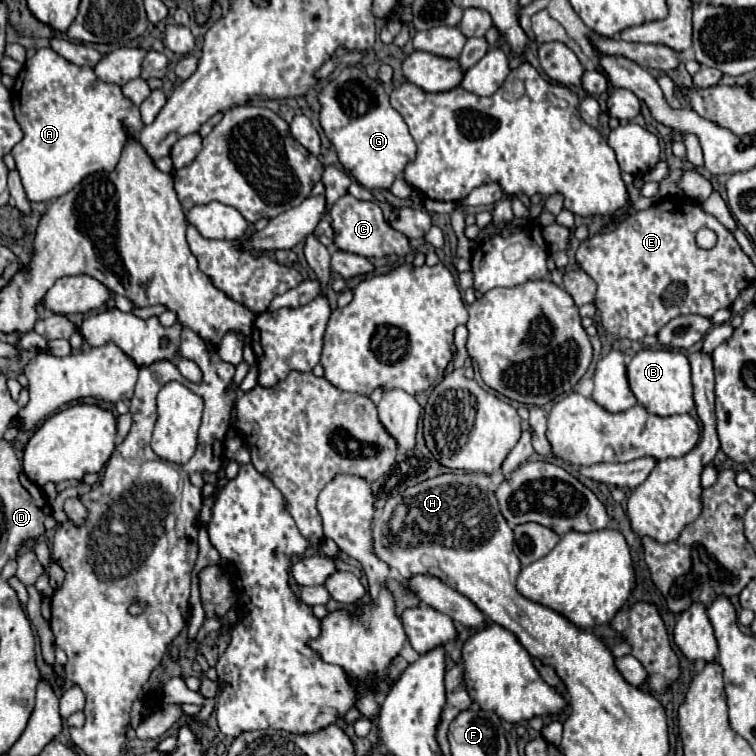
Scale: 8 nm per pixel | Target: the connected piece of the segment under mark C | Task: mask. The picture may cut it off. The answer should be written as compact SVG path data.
M345 194L333 204L329 216L331 216L331 226L335 230L335 246L343 252L359 254L365 258L383 258L391 254L405 258L413 252L409 240L403 234L391 230L391 226L385 222L383 210L377 206L377 202L361 202L351 194Z

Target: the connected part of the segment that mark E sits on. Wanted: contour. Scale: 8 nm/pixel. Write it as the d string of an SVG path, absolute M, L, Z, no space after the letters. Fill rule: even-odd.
M679 198L679 200L673 200L673 202L671 202L671 200L669 200L669 202L659 202L659 204L655 204L655 206L647 208L647 210L641 210L641 212L629 216L629 218L627 218L625 222L621 222L613 232L609 232L609 234L595 234L595 236L583 240L581 246L577 248L575 258L577 258L579 268L581 268L583 272L587 272L591 278L595 278L595 282L597 282L595 306L597 306L597 310L601 312L601 324L603 324L603 328L605 328L607 332L611 332L613 336L631 338L631 340L643 340L647 334L657 334L669 320L673 320L673 318L677 318L677 316L681 316L681 314L689 314L689 312L691 312L691 314L713 316L717 310L729 308L729 306L733 304L733 300L737 298L737 294L739 294L743 288L747 288L749 284L755 282L755 266L753 266L751 258L739 248L739 244L737 244L737 240L733 238L733 234L731 234L715 216L703 212L701 206L693 204L693 200L689 200L689 198ZM699 228L711 228L713 232L717 232L717 244L715 244L715 248L711 248L711 250L701 250L701 248L695 244L695 232L697 232Z

